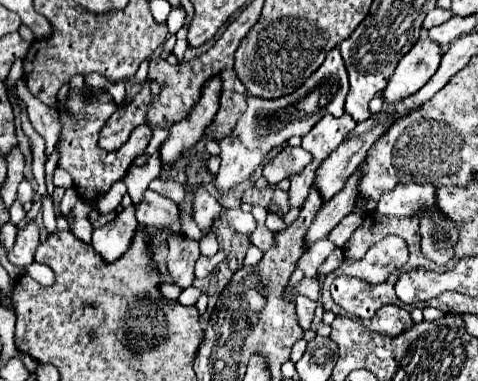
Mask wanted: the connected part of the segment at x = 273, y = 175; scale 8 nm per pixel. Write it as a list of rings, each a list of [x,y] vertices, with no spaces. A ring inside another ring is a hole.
[[[286,145],[270,163],[266,163],[264,177],[272,185],[278,185],[280,181],[288,179],[290,175],[300,173],[310,161],[312,161],[312,157],[308,155],[308,151],[304,151],[302,147],[288,147]]]

